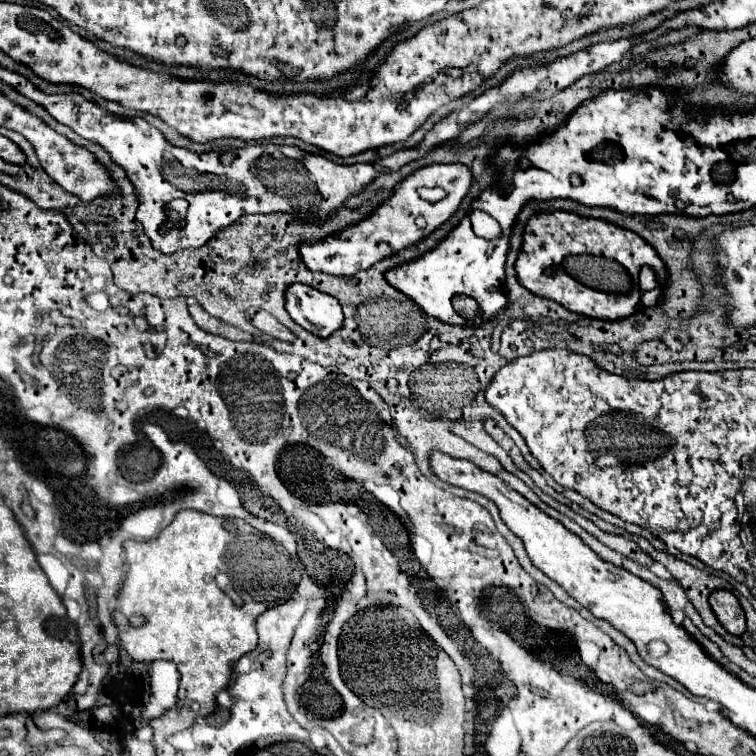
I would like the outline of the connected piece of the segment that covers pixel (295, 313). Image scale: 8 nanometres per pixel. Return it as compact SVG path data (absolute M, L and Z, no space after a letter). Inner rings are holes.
M291 284L285 292L289 316L319 338L331 336L343 326L343 308L337 298L307 284Z

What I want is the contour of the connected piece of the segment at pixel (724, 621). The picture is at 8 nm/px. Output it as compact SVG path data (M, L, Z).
M715 590L709 596L709 604L721 622L721 626L735 636L741 636L745 632L745 614L739 606L739 600L729 590Z

